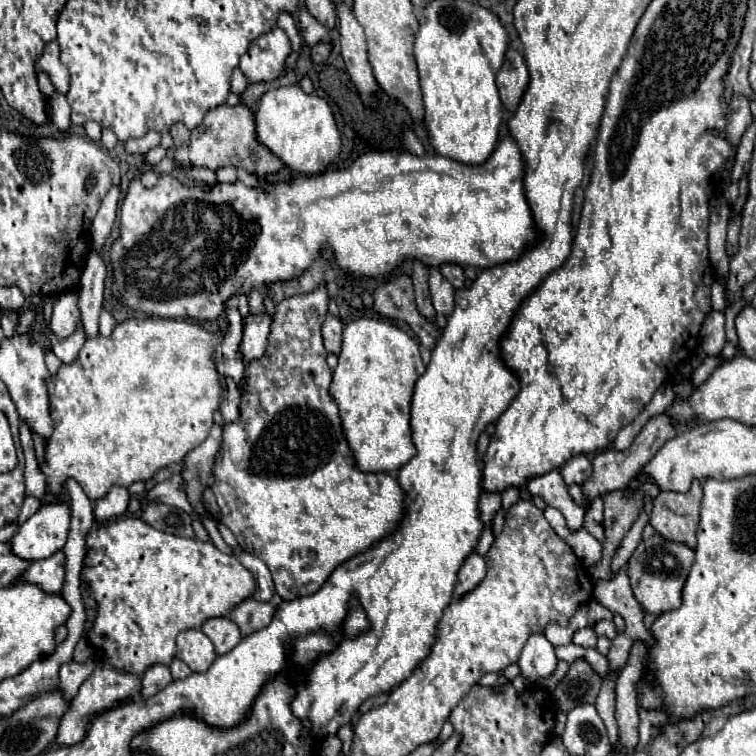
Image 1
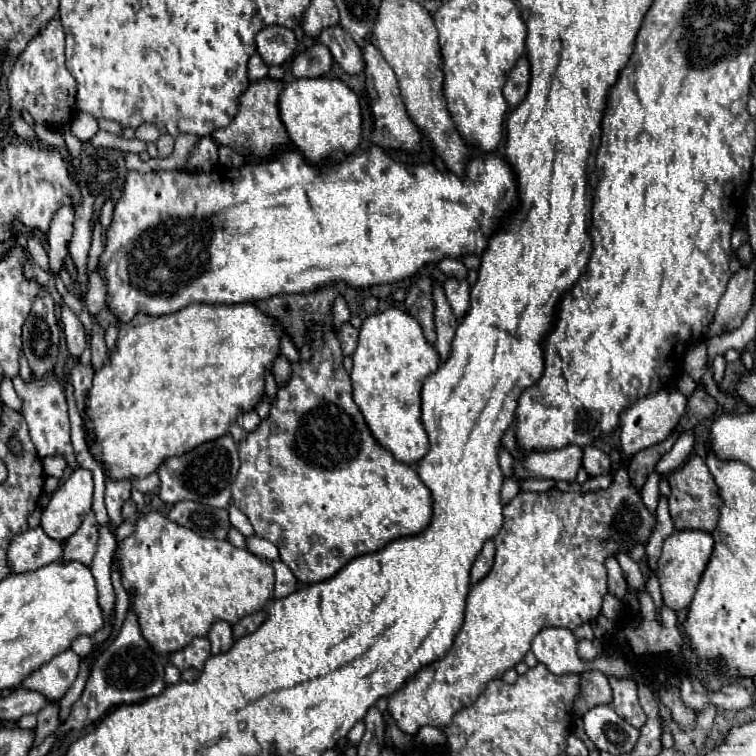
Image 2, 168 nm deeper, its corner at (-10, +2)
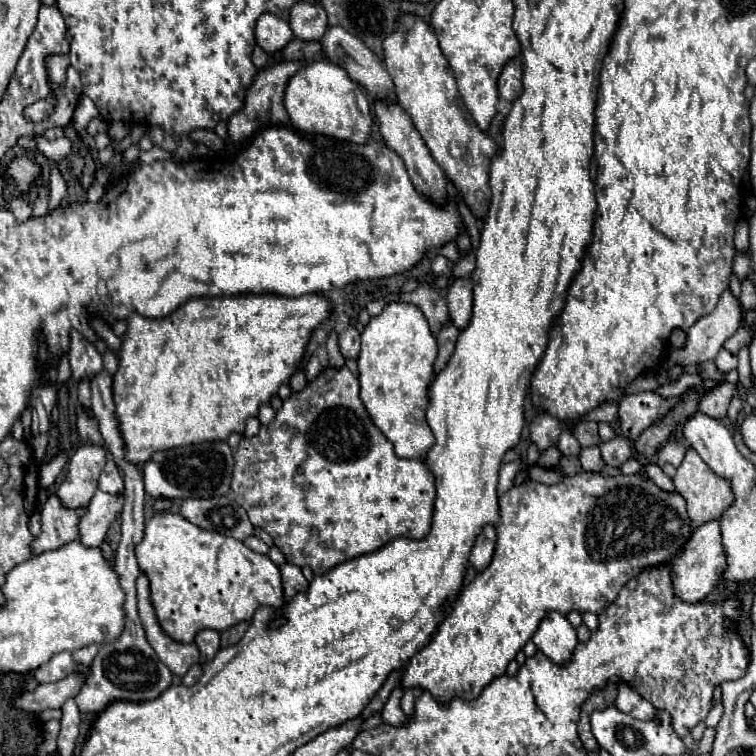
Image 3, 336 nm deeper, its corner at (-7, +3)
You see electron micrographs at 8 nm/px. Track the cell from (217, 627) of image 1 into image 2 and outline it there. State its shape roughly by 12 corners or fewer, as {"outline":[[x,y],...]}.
{"outline":[[216,621],[208,633],[212,655],[232,647],[232,627]]}

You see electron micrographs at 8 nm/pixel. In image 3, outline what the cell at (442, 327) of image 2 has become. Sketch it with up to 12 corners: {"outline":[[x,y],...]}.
{"outline":[[445,324],[437,334],[435,372],[443,370],[455,350],[459,330]]}

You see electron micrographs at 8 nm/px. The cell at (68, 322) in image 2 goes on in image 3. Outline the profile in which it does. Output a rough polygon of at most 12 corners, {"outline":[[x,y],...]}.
{"outline":[[71,330],[69,362],[73,378],[103,370],[101,354]]}

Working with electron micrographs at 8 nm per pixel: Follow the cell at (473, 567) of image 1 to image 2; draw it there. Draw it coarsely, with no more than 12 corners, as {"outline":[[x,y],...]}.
{"outline":[[488,539],[478,553],[470,581],[478,583],[494,563],[494,541]]}

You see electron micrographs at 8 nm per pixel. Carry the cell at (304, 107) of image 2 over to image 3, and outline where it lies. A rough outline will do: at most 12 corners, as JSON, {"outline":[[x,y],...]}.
{"outline":[[315,60],[289,80],[291,126],[363,144],[367,96],[341,66]]}

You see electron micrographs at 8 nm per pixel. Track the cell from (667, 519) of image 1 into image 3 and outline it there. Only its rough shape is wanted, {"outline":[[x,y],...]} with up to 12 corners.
{"outline":[[689,448],[675,492],[691,526],[717,520],[733,502],[731,486]]}

